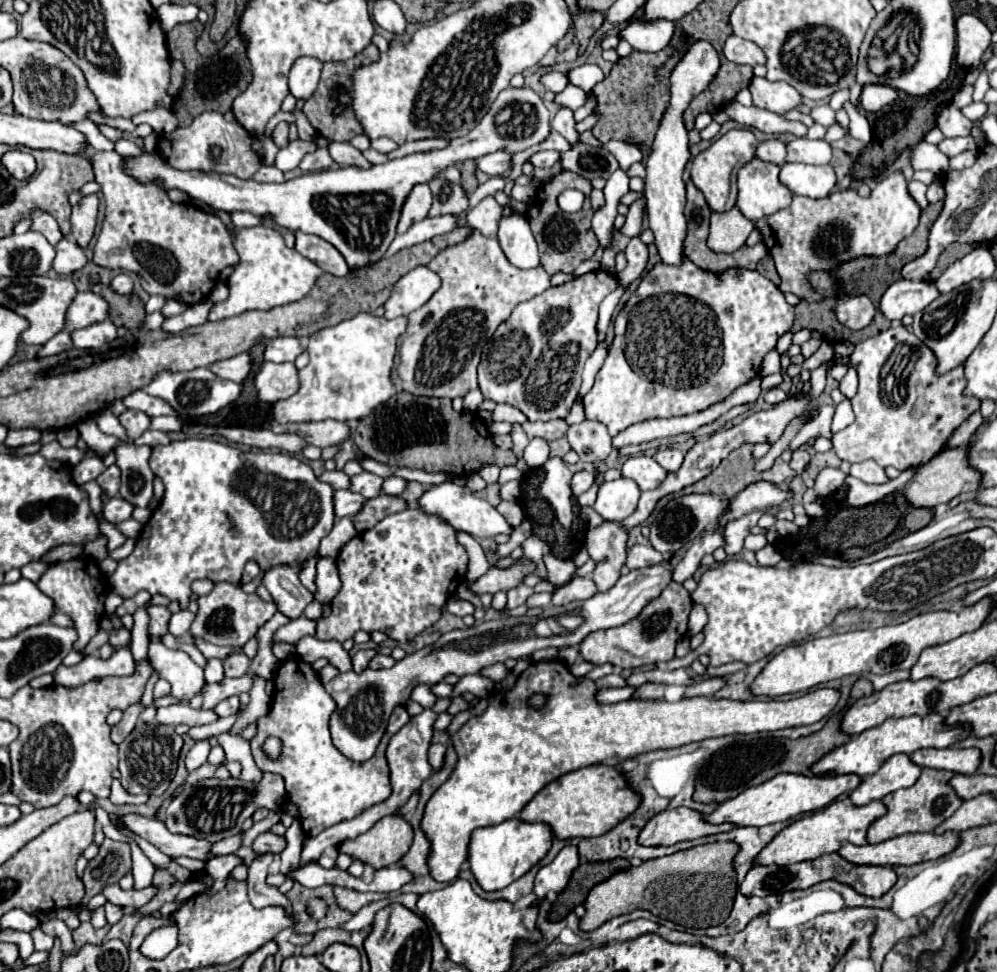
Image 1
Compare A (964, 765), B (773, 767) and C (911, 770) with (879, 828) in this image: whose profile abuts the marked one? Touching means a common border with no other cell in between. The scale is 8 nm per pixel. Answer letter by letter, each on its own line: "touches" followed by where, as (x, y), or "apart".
A: touches (940, 769)
B: apart
C: touches (904, 787)

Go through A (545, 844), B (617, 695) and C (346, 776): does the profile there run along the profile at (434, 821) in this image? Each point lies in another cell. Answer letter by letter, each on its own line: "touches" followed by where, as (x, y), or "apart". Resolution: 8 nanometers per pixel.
A: touches (483, 826)
B: touches (609, 703)
C: apart

